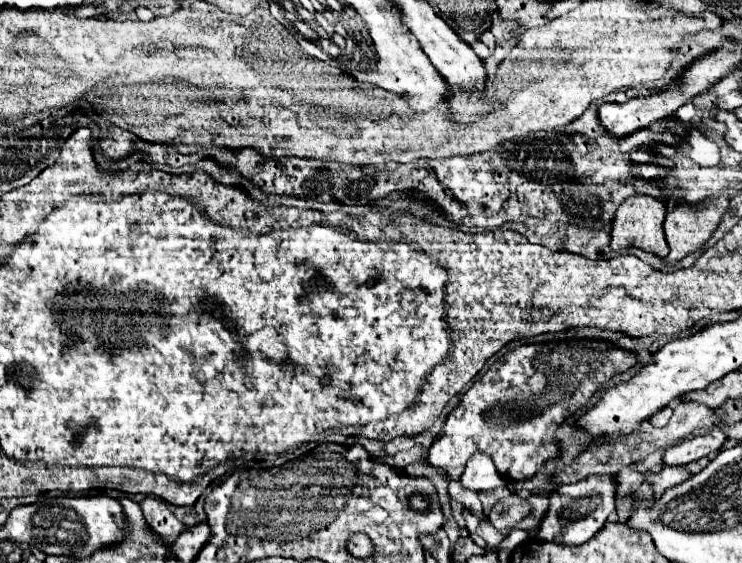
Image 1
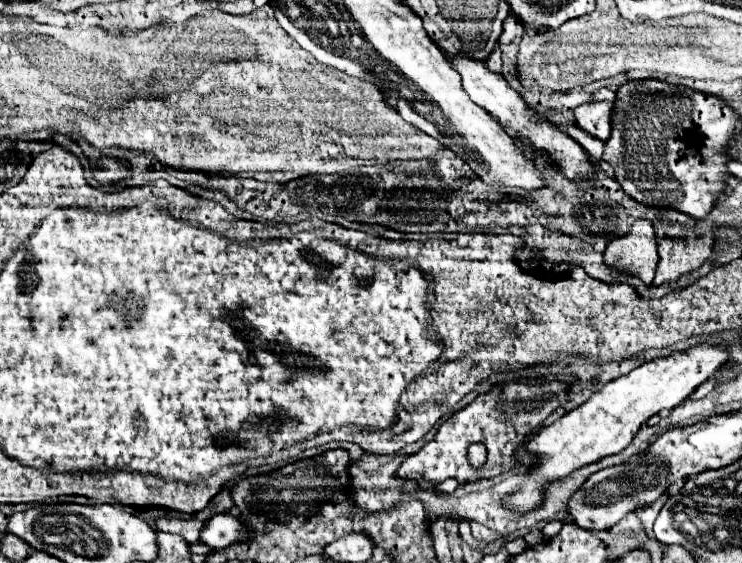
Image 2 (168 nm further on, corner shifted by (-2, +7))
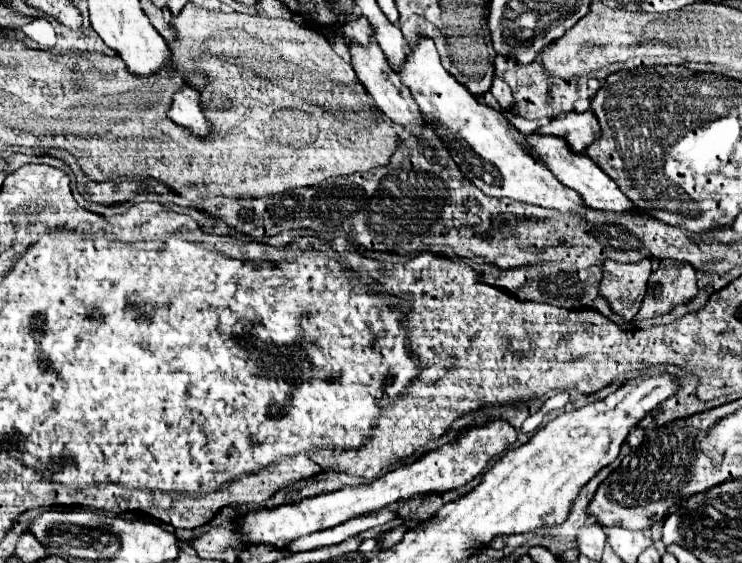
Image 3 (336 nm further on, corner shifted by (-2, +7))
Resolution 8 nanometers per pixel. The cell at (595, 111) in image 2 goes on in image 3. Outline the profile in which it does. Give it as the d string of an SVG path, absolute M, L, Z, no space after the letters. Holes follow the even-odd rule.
M568 112L566 116L558 116L550 120L546 126L540 126L536 132L540 136L542 134L562 136L562 140L566 140L566 144L570 144L574 152L584 152L584 148L588 148L588 144L598 138L600 126L592 112L584 112L584 114Z

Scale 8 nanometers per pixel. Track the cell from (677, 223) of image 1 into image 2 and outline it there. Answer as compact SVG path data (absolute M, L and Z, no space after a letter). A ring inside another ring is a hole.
M714 234L692 236L692 238L682 238L682 240L666 240L664 236L658 246L660 262L656 268L654 284L674 282L678 280L680 274L686 274L702 266L702 262L710 258L712 246L714 246Z

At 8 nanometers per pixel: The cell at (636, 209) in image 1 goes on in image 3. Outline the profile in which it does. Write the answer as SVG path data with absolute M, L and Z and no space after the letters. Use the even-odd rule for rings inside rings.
M606 260L602 264L602 280L598 288L600 296L608 300L610 308L620 314L624 322L630 322L640 310L650 274L650 260L640 260L636 264Z

